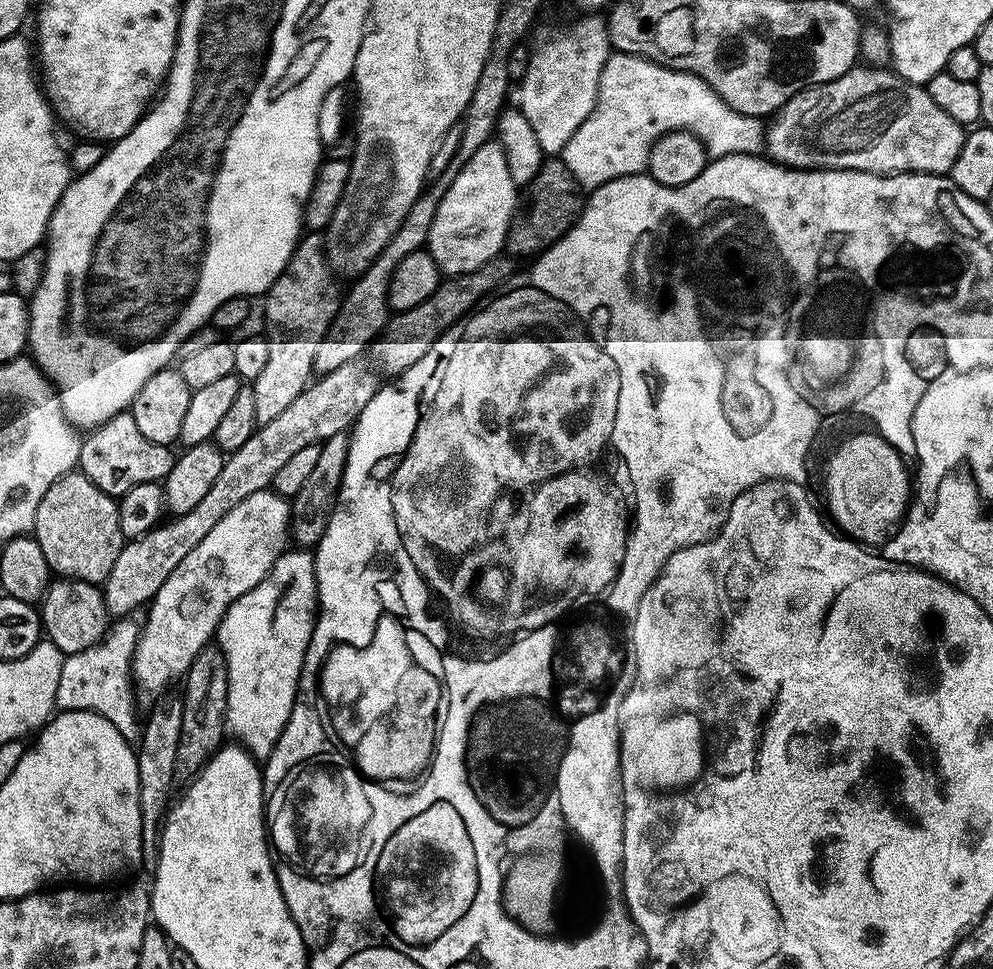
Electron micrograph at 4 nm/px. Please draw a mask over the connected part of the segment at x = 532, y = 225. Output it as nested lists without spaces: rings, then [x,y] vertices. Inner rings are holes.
[[[560,158],[545,159],[536,177],[526,185],[526,191],[528,193],[525,196],[523,193],[522,203],[508,227],[506,248],[509,253],[513,252],[513,257],[532,258],[558,243],[575,226],[586,203],[580,184]]]

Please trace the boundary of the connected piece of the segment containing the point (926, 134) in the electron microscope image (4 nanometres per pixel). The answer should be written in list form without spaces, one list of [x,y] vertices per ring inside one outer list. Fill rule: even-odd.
[[[884,66],[860,67],[853,67],[837,80],[809,86],[800,95],[791,96],[775,113],[773,124],[767,125],[767,155],[788,168],[845,168],[881,174],[951,173],[966,143],[965,125],[954,122],[946,110],[941,110],[930,98],[927,87],[906,82]]]

